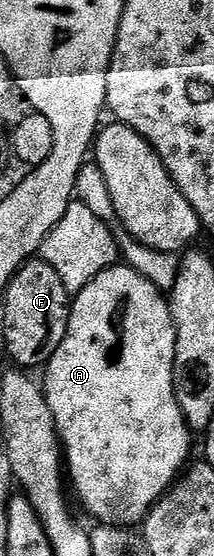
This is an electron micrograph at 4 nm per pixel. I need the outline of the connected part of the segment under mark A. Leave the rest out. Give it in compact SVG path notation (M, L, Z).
M118 264L95 276L72 299L67 336L44 367L43 389L61 438L68 481L72 489L77 489L86 512L98 518L98 523L118 528L144 523L149 510L190 461L191 431L173 391L176 339L166 295L127 265Z

